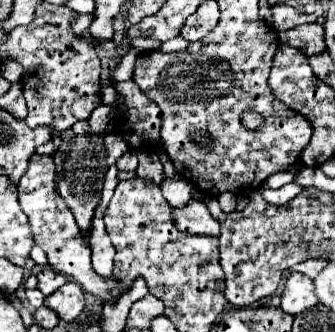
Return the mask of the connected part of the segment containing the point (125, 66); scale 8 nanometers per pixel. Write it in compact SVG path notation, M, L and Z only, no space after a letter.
M131 49L123 59L121 59L121 63L117 65L117 69L115 69L115 73L113 73L113 77L117 79L117 81L127 81L127 79L131 79L131 65L135 63L135 59L137 59L137 51L135 49Z

